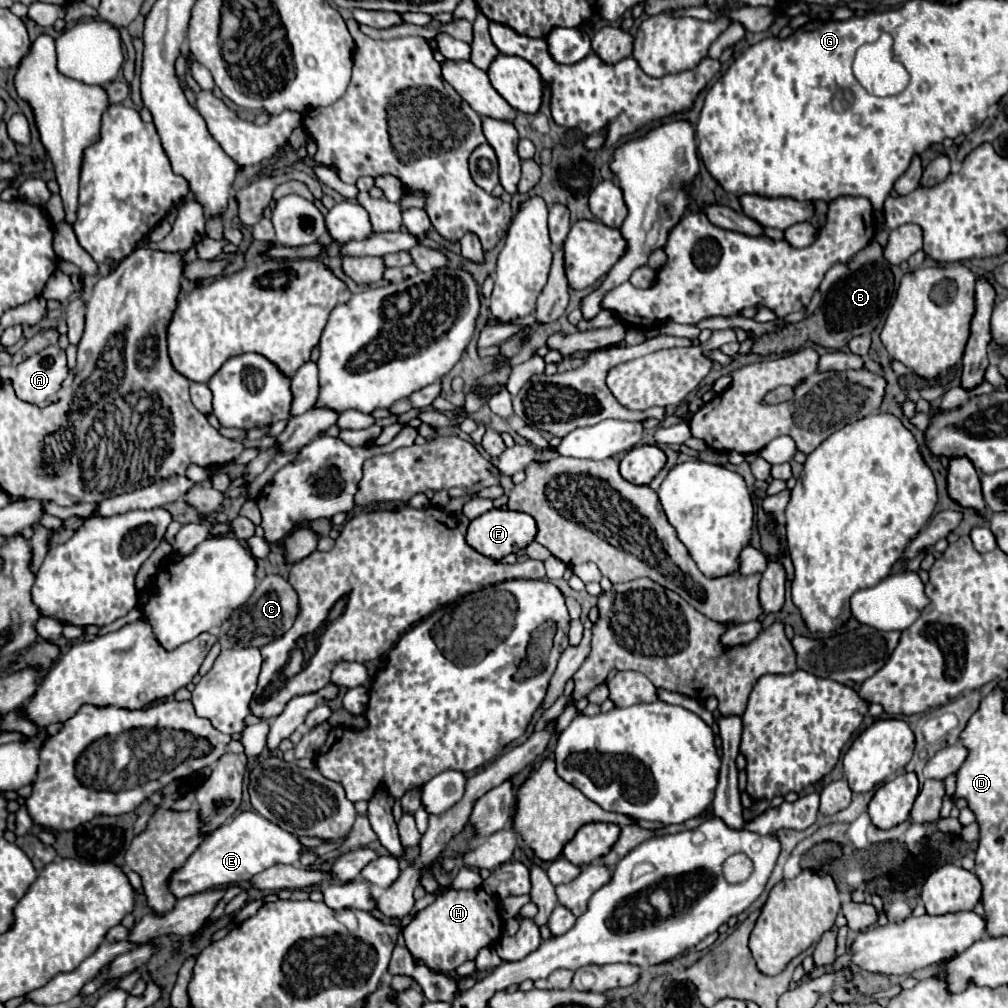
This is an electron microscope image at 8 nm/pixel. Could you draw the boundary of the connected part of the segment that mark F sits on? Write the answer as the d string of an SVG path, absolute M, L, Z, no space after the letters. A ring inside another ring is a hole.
M490 509L488 513L470 521L466 531L468 545L490 559L502 559L510 553L518 553L520 549L528 547L534 541L534 537L536 537L534 517L526 513L518 513L518 511L508 511L508 509Z

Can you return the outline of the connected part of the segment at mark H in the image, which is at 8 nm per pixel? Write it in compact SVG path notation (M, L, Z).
M472 889L446 891L444 895L438 895L432 905L428 905L412 919L412 923L404 929L402 935L416 963L422 961L428 969L450 975L458 965L474 961L480 949L498 943L502 931L504 919L500 915L498 899L486 893L484 889Z

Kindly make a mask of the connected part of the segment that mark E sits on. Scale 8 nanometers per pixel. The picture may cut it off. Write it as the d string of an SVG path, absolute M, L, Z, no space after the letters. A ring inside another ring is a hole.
M242 811L200 843L200 847L188 857L184 867L172 875L170 889L178 899L182 899L208 891L212 887L228 887L248 881L252 875L278 863L294 865L298 863L302 853L304 845L296 835L280 829L256 811Z

